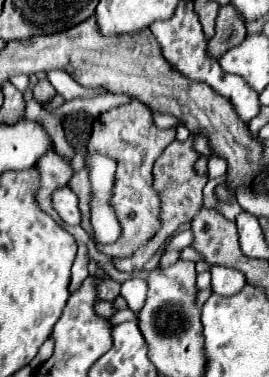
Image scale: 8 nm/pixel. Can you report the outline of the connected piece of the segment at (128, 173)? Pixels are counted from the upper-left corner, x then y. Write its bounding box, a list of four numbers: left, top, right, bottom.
[88,99,176,257]

